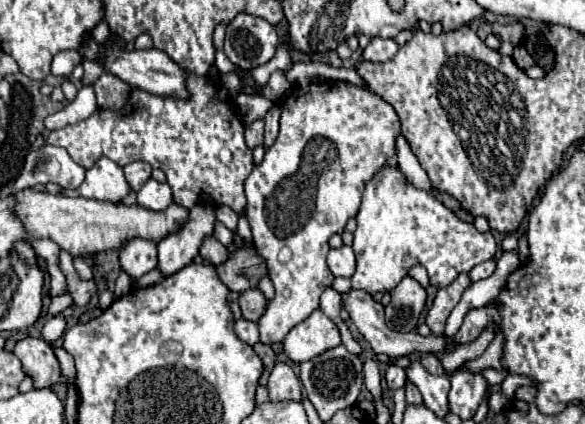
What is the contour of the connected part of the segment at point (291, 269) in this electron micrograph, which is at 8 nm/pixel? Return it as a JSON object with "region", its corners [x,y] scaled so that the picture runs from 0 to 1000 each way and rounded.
{"region":[[[530,191],[526,205],[499,215],[482,238],[479,314],[444,389],[434,389],[427,417],[417,427],[424,465],[421,512],[431,535],[431,559],[441,597],[455,616],[458,649],[468,667],[468,700],[458,710],[451,743],[441,757],[444,804],[475,809],[485,804],[492,781],[520,757],[533,733],[547,724],[547,696],[568,672],[571,649],[557,625],[557,597],[564,592],[564,559],[588,550],[591,521],[615,493],[615,469],[626,427],[636,413],[674,380],[674,328],[684,314],[684,285],[670,248],[619,205],[595,191]]]}

